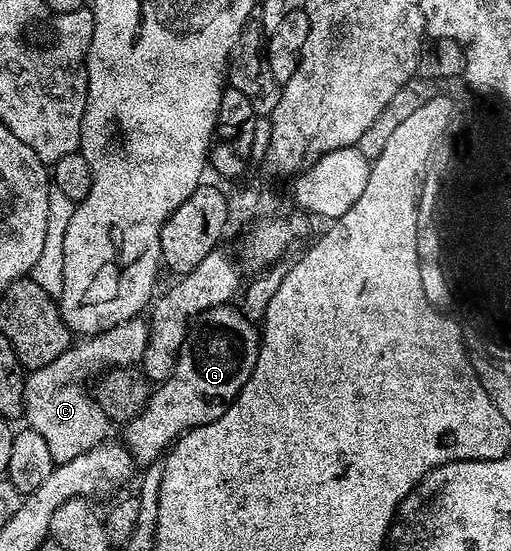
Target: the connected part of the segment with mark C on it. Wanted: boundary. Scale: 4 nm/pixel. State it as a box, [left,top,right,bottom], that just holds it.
[23,317,148,465]

